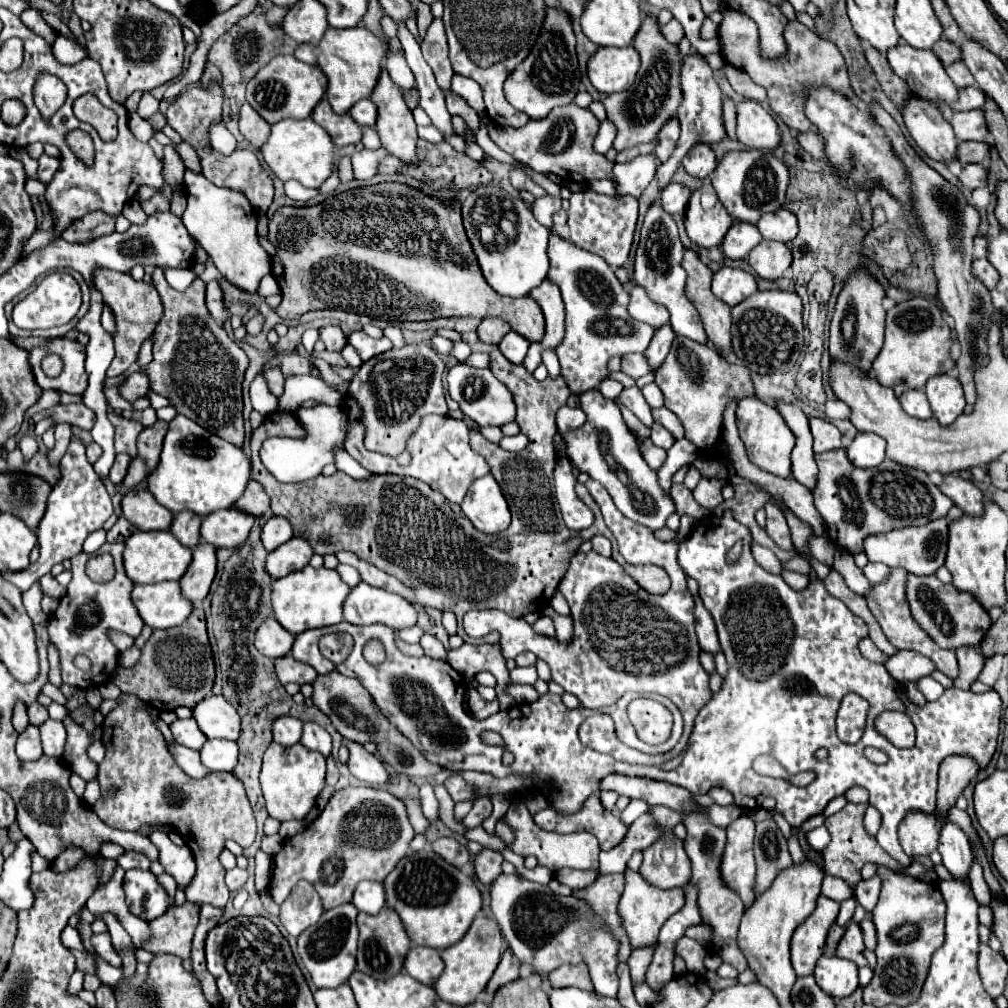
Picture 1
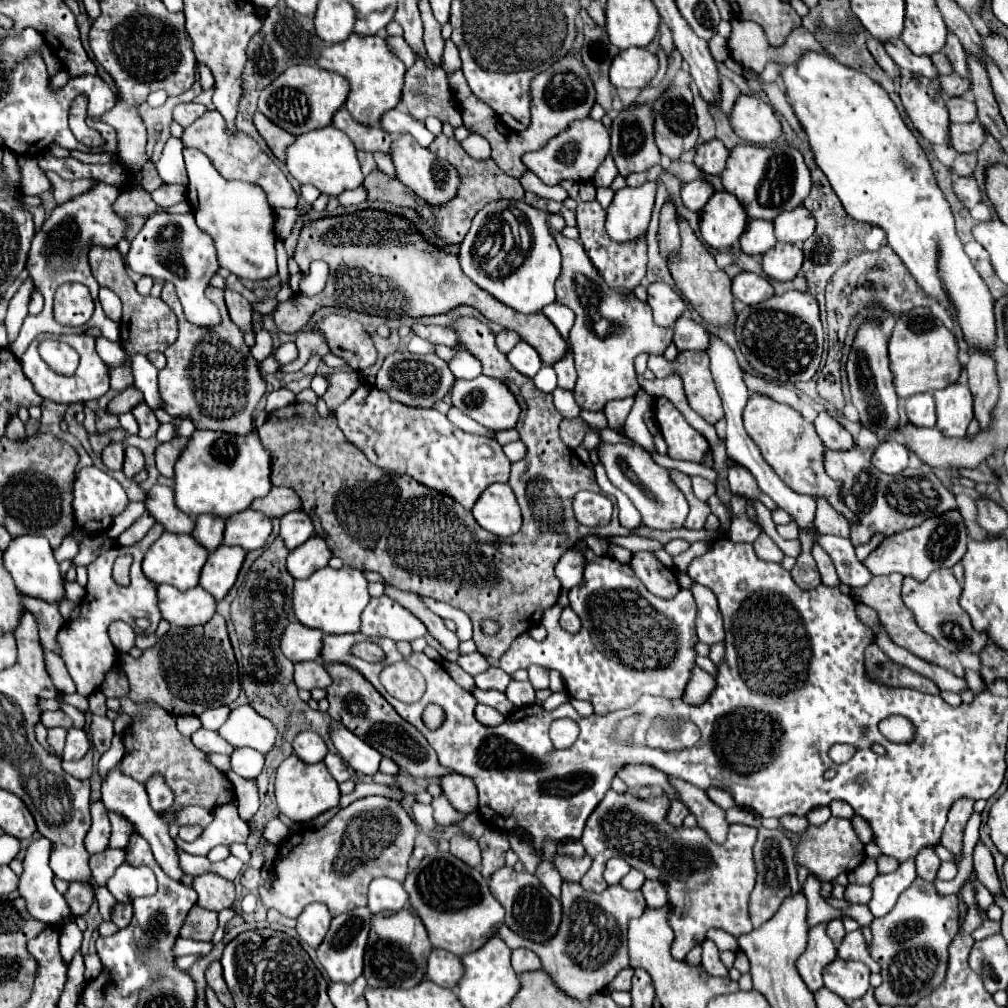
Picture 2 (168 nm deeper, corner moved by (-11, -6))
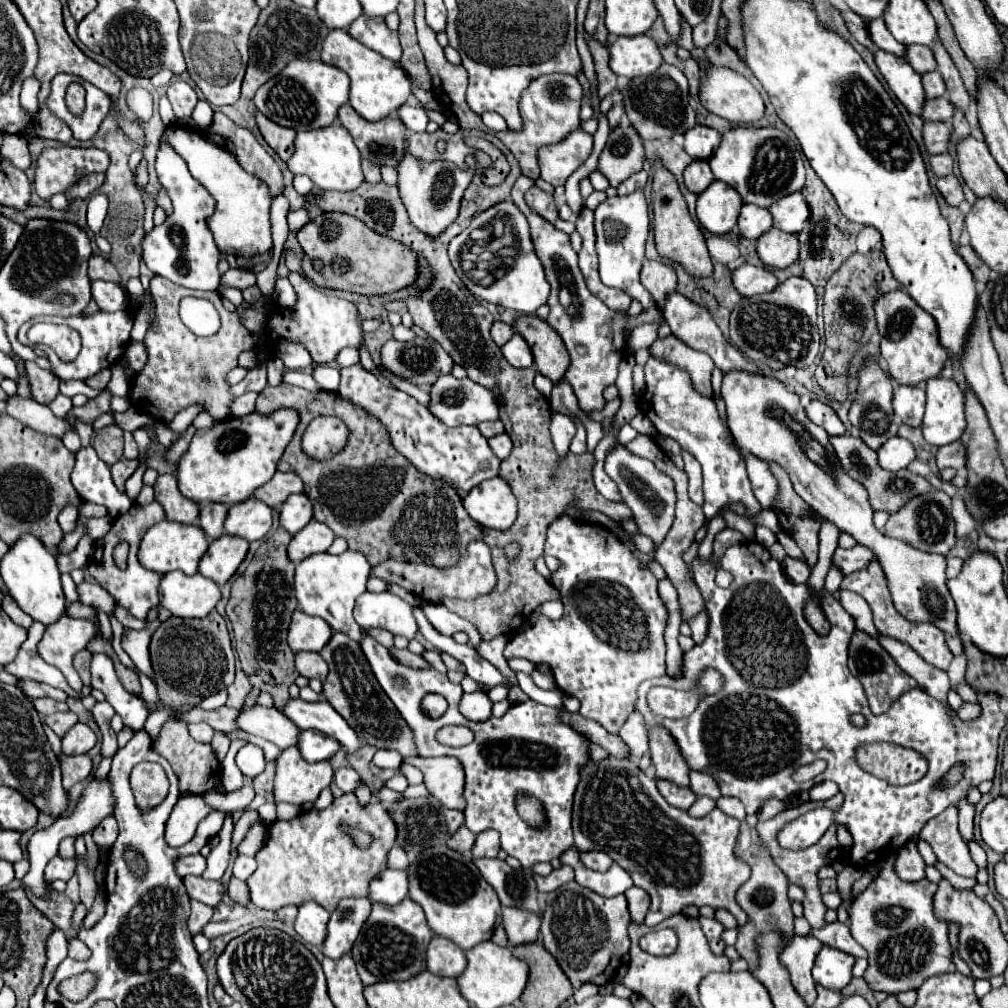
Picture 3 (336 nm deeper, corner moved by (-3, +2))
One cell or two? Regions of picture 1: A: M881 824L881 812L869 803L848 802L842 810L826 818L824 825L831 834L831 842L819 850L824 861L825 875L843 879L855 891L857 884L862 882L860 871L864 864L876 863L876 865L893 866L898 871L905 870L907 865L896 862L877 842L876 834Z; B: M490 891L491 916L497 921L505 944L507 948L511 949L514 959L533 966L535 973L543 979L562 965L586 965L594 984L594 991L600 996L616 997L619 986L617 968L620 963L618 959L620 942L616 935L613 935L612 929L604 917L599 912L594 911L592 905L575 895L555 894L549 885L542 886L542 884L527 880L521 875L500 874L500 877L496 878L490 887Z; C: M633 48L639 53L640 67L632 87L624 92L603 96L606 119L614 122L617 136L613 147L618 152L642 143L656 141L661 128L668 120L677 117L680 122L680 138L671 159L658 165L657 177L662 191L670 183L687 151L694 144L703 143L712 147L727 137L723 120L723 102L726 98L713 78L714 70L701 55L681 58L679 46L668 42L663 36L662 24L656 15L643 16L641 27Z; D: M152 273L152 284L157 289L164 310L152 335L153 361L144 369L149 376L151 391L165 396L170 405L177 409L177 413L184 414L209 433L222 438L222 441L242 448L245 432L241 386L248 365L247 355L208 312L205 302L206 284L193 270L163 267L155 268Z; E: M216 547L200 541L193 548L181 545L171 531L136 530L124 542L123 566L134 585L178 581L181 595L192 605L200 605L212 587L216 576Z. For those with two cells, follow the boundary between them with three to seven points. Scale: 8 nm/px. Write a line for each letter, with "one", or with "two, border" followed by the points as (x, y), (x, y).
A: two, border (869, 804), (862, 816), (862, 822), (866, 831), (875, 836)
B: one
C: two, border (684, 58), (680, 68), (682, 96), (676, 116)
D: two, border (161, 268), (166, 281), (179, 291), (183, 291), (197, 277)
E: two, border (192, 548), (187, 569), (178, 580)

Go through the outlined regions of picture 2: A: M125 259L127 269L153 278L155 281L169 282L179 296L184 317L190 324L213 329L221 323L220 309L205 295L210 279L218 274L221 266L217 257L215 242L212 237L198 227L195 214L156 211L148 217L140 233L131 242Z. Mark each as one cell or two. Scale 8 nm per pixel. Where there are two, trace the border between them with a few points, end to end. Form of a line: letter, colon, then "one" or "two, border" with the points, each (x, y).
A: one

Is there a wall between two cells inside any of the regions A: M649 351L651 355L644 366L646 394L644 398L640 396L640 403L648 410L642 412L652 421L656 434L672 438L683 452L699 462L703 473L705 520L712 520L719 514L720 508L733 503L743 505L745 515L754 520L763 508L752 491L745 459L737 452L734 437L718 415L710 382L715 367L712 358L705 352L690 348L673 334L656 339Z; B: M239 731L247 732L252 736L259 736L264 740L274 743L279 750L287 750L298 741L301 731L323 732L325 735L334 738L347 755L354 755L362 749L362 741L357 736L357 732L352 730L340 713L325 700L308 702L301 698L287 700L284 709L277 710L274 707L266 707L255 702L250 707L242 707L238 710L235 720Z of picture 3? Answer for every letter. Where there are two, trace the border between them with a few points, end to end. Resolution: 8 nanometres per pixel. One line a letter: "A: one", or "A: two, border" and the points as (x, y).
A: two, border (650, 355), (682, 368), (688, 374), (693, 387), (701, 395), (712, 398)
B: two, border (281, 710), (291, 721), (301, 730)

